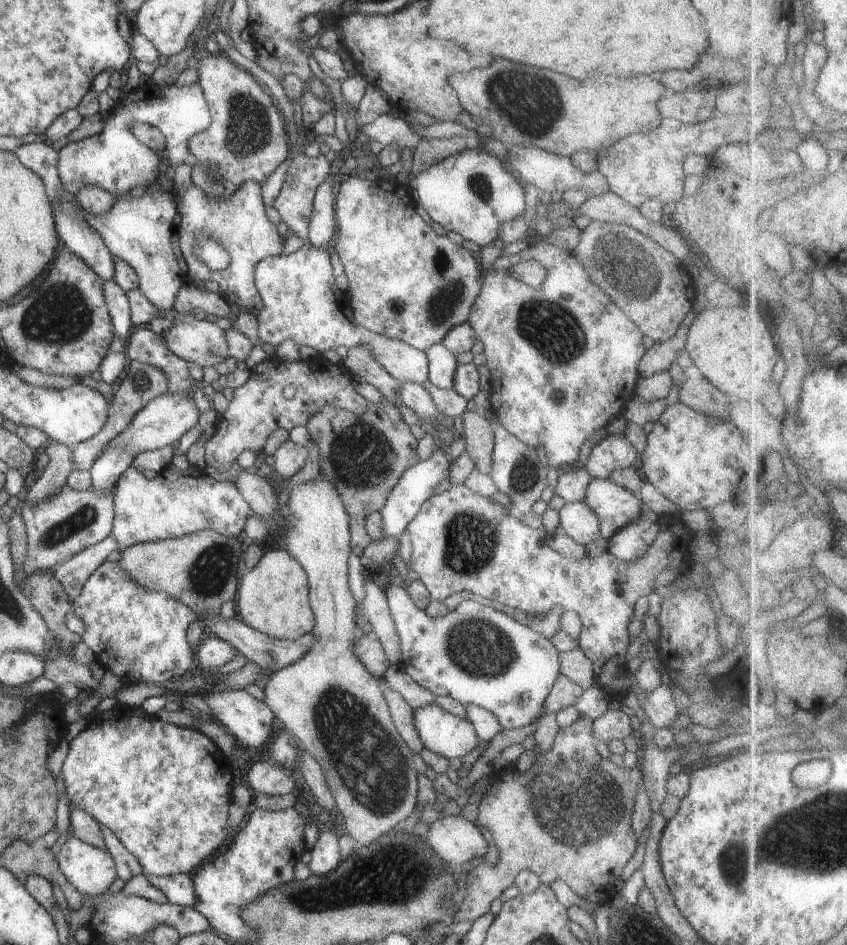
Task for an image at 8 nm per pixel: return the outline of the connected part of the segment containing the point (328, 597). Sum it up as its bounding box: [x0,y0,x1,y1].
[261,472,418,846]

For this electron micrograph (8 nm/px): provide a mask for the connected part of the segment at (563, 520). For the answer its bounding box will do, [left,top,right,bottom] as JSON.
[558,502,601,546]

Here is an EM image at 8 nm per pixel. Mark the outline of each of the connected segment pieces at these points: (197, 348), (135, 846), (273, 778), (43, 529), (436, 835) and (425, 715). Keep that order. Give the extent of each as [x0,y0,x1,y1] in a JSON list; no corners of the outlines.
[[161,313,230,367],[61,702,233,877],[243,762,293,796],[21,486,115,571],[425,814,488,867],[414,705,479,759]]

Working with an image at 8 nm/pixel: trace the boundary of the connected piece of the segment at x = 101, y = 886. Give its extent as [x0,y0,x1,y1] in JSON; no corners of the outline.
[57,834,118,895]

